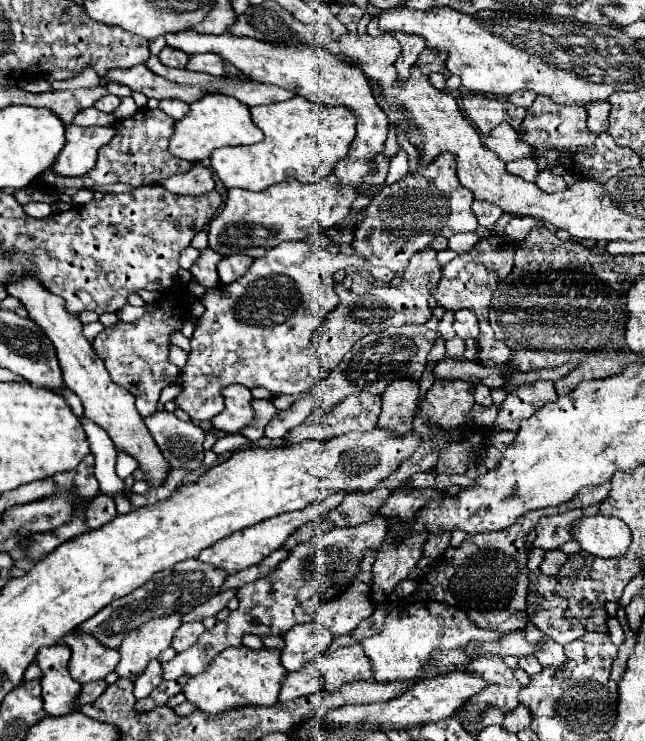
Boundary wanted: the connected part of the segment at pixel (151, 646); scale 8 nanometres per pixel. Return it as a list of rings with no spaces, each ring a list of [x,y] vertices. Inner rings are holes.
[[[172,614],[166,618],[150,620],[142,624],[142,628],[132,630],[124,638],[124,644],[118,648],[120,664],[114,670],[118,678],[132,680],[134,676],[142,674],[148,662],[158,658],[160,652],[164,652],[170,646],[172,634],[176,632],[176,628],[180,628],[180,624],[180,616]]]

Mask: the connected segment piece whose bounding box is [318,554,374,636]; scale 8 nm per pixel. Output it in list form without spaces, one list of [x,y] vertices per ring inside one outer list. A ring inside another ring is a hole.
[[[372,554],[366,556],[360,568],[360,574],[350,584],[350,588],[320,608],[318,620],[334,636],[350,634],[362,620],[372,616],[374,612],[374,606],[370,602],[372,562],[374,562],[374,556]]]

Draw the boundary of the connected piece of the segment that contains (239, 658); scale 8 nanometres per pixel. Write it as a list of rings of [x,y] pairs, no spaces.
[[[246,646],[228,648],[228,650],[220,652],[220,656],[216,656],[216,660],[208,668],[208,672],[192,676],[182,692],[184,692],[186,700],[196,706],[196,710],[216,716],[216,714],[228,712],[232,708],[276,704],[284,674],[288,674],[288,672],[280,664],[278,650],[262,648],[258,652],[258,650],[250,650]]]

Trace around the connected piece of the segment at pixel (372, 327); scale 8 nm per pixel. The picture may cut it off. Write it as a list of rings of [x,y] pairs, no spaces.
[[[426,248],[414,254],[404,272],[402,284],[396,288],[388,284],[372,284],[362,276],[346,276],[340,284],[336,284],[340,304],[326,316],[320,328],[320,340],[316,346],[322,366],[334,368],[338,360],[348,352],[348,348],[352,348],[354,342],[368,334],[382,332],[388,326],[426,324],[432,316],[432,310],[438,306],[436,298],[432,298],[432,290],[436,290],[436,284],[440,282],[440,272],[442,268],[436,262],[436,252]]]

